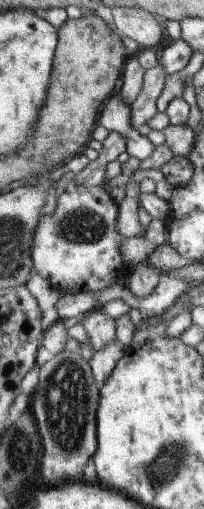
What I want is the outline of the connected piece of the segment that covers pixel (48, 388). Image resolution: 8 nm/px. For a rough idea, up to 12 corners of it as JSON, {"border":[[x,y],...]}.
{"border":[[78,349],[39,366],[28,407],[43,483],[81,477],[98,387]]}

